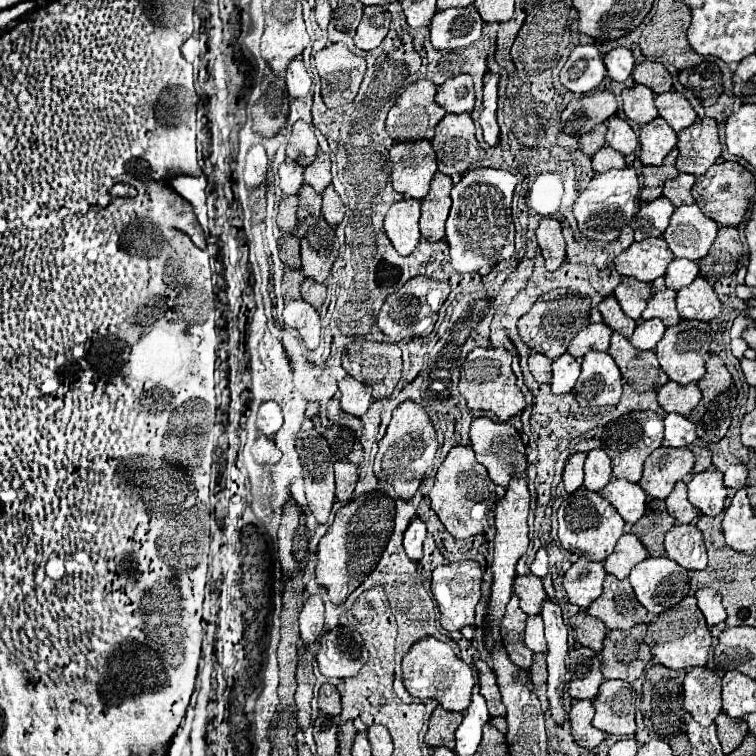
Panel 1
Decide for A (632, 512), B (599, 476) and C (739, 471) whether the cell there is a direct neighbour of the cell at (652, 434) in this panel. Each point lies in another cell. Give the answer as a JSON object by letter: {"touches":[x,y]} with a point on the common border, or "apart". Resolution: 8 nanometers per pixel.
{"A":{"touches":[625,479]},"B":{"touches":[610,461]},"C":"apart"}

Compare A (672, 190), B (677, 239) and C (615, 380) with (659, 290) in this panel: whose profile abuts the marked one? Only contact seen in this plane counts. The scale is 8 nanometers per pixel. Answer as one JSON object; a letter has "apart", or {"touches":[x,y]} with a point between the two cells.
{"A":"apart","B":"apart","C":"apart"}

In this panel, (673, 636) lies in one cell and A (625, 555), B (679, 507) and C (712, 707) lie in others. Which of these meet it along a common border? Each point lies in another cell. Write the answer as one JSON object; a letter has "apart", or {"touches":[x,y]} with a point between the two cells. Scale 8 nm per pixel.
{"A":"apart","B":"apart","C":{"touches":[695,666]}}

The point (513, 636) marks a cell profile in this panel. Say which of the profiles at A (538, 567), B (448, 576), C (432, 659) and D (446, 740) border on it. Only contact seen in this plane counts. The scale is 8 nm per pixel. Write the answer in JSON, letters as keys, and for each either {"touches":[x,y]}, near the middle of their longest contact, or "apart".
{"A":"apart","B":"apart","C":"apart","D":"apart"}

